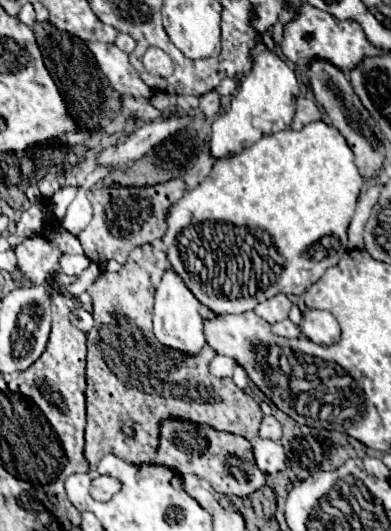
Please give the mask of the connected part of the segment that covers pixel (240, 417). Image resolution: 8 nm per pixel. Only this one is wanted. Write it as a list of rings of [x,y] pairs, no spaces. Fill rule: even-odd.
[[[160,238],[132,250],[120,272],[104,272],[88,288],[96,320],[88,332],[86,366],[88,424],[84,458],[90,466],[98,466],[106,454],[116,454],[128,460],[128,464],[154,464],[160,444],[160,424],[168,418],[204,424],[246,440],[258,436],[262,422],[260,406],[254,398],[238,390],[230,378],[216,378],[208,372],[208,362],[216,356],[210,346],[204,346],[198,356],[184,356],[166,346],[162,348],[154,338],[154,292],[167,267],[166,245]],[[122,418],[134,420],[134,440],[120,432]]]

